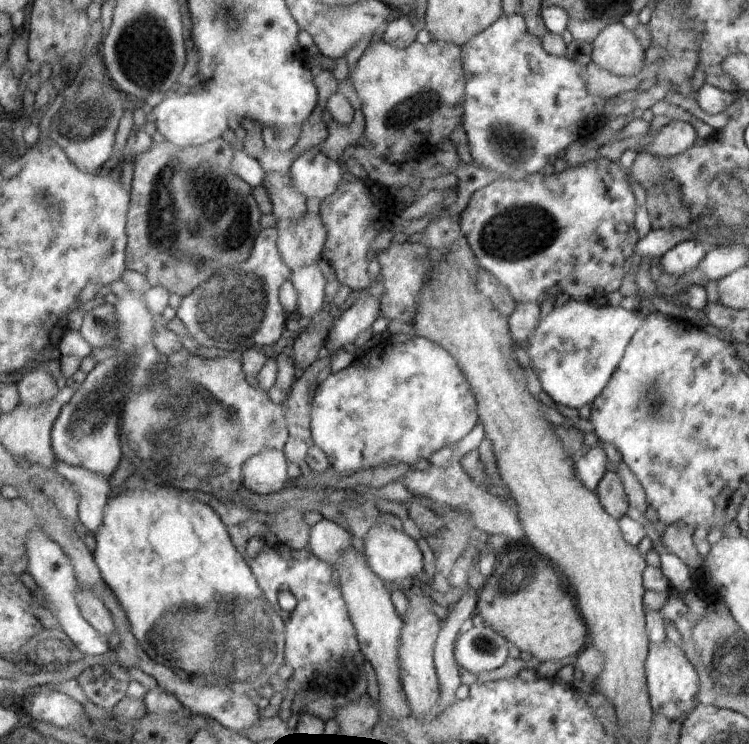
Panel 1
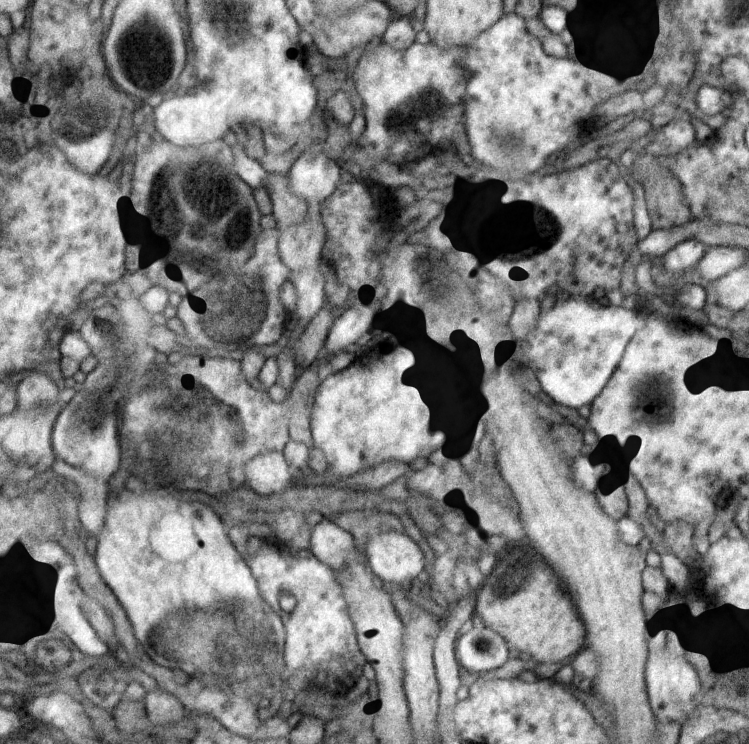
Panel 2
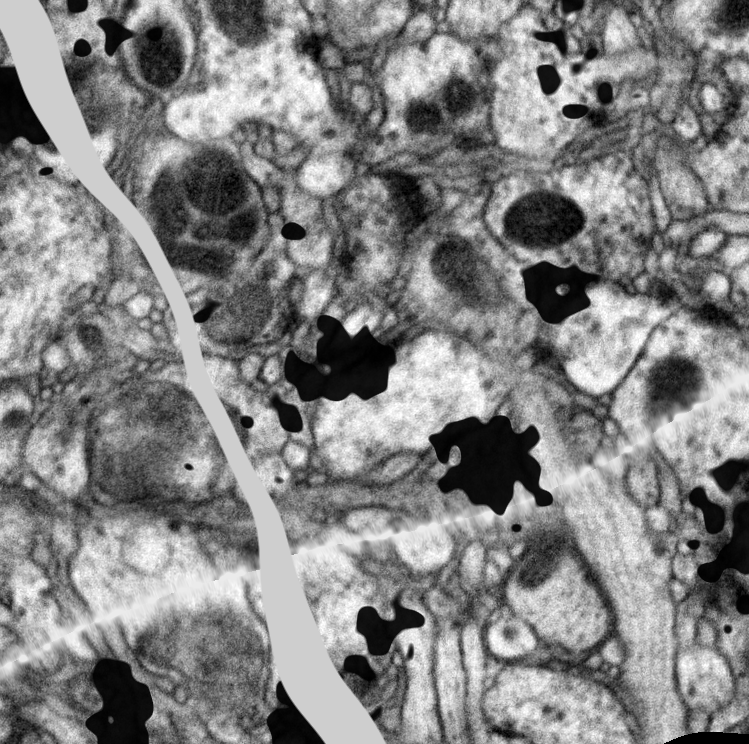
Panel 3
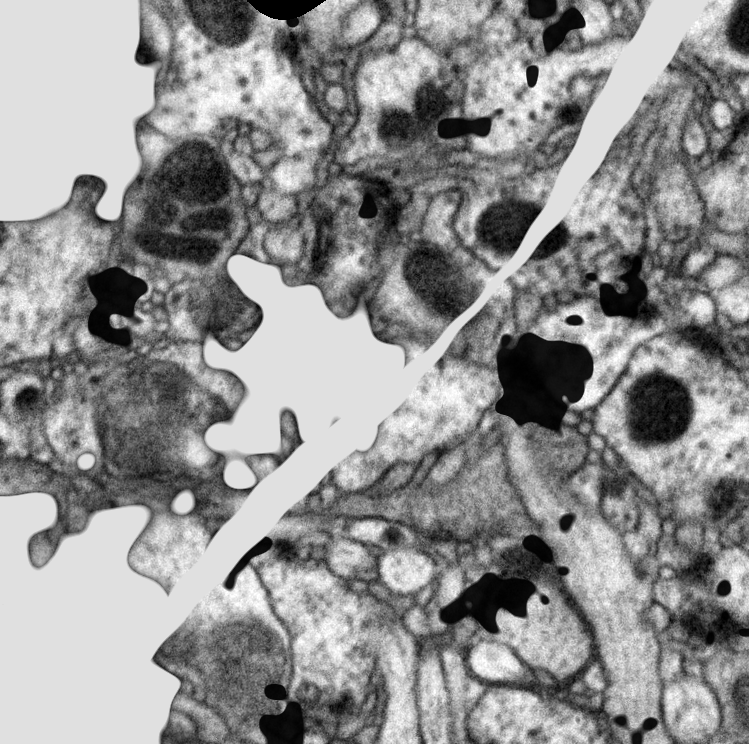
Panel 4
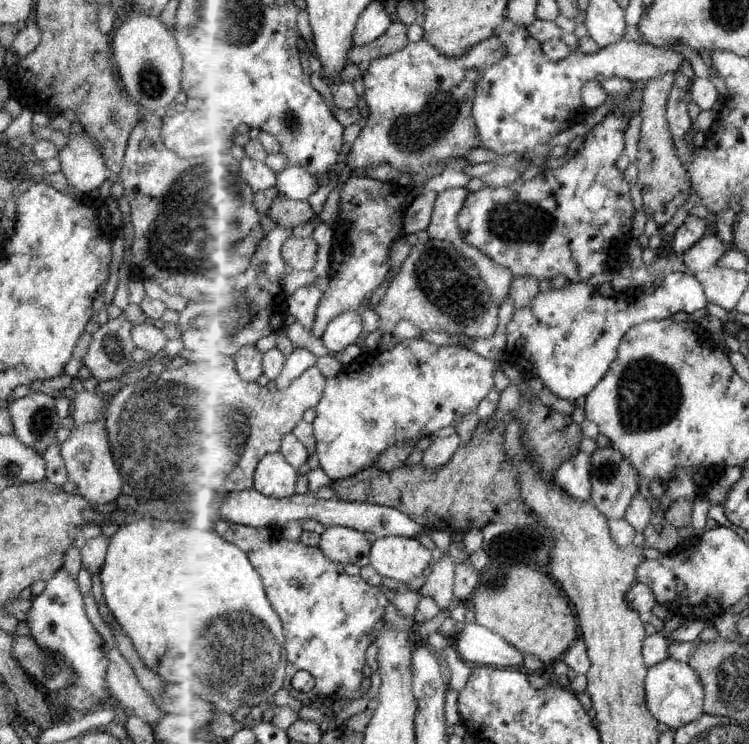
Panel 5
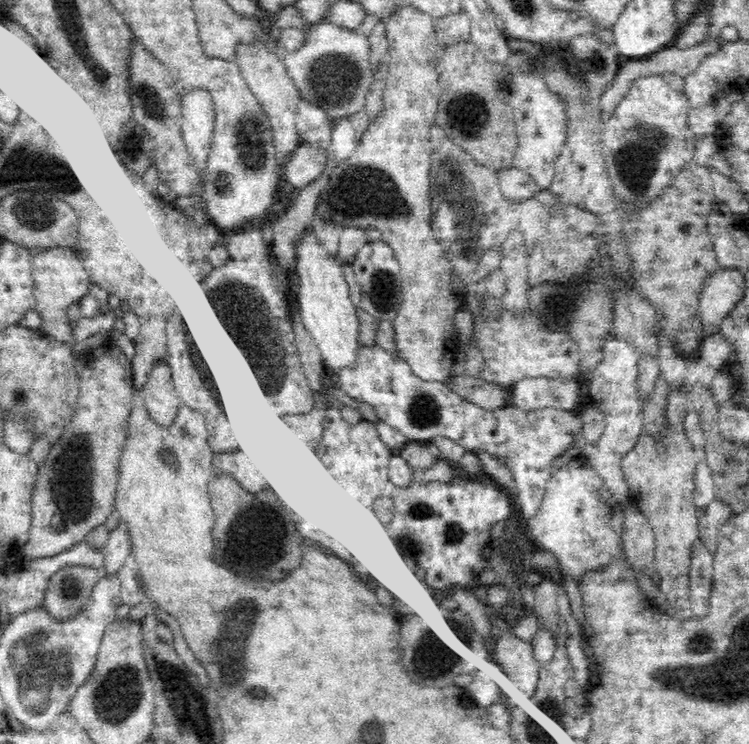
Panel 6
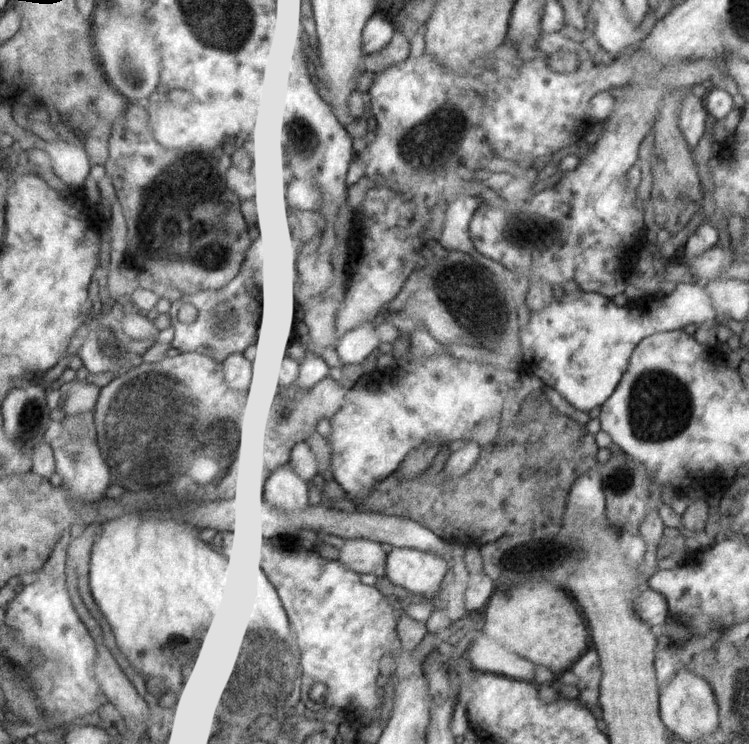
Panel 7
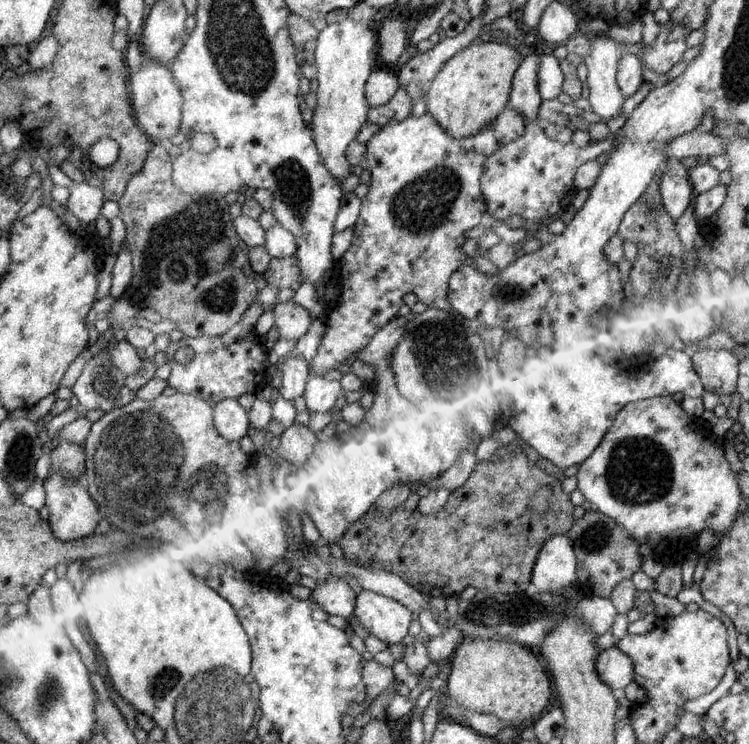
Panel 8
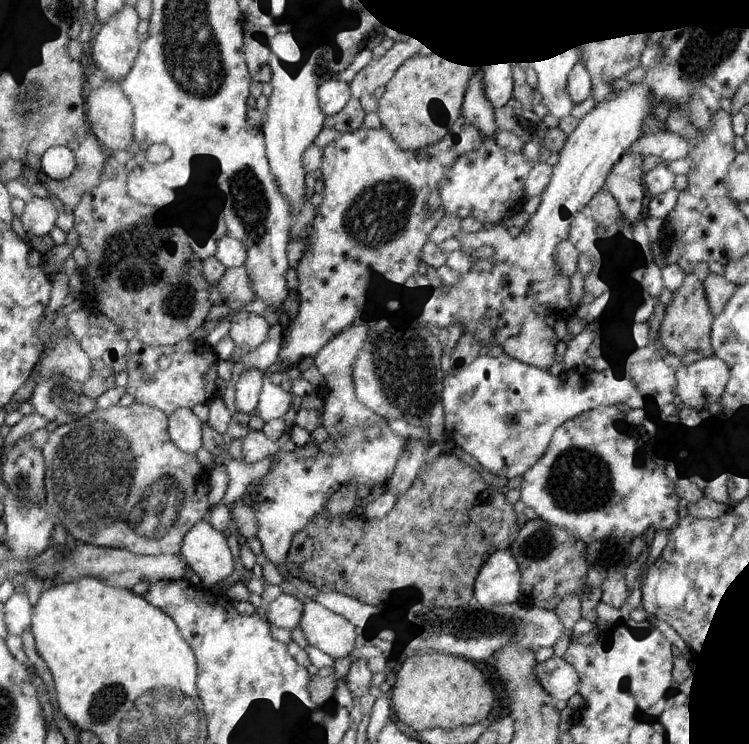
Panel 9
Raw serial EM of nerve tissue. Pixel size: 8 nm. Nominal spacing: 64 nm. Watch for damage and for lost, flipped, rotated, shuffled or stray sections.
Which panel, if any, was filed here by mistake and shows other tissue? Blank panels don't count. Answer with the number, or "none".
6

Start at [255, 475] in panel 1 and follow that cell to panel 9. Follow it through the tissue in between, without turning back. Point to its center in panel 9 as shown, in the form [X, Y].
[205, 550]

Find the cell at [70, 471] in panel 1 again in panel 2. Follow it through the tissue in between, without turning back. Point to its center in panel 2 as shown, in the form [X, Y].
[93, 510]

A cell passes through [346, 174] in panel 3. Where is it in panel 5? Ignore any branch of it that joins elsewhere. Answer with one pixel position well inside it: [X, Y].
[297, 182]

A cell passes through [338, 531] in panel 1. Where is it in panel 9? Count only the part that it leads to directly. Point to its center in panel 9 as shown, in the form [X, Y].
[285, 613]

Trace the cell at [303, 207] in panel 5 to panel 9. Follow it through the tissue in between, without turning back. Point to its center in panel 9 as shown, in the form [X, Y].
[236, 286]

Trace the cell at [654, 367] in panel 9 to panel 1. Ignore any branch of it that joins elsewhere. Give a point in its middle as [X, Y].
[742, 290]

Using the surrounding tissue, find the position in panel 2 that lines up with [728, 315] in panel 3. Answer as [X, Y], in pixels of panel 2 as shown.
[702, 328]

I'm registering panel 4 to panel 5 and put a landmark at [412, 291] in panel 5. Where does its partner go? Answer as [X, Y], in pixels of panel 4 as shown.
[405, 293]

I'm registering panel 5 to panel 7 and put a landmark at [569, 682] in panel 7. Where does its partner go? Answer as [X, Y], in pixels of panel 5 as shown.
[558, 672]

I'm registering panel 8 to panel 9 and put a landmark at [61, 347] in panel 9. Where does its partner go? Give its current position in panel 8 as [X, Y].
[105, 338]

